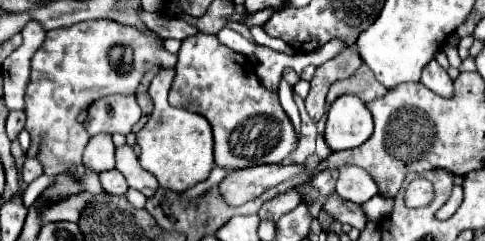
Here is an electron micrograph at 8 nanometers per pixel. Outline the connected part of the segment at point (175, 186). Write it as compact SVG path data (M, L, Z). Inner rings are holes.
M159 68L155 74L149 94L153 98L155 110L149 118L149 122L137 132L137 144L141 148L139 154L139 164L151 172L163 188L175 190L175 192L185 192L193 188L195 184L203 182L209 178L213 164L213 134L211 134L211 124L189 110L183 108L173 108L167 100L171 84L173 84L173 74L175 68Z

